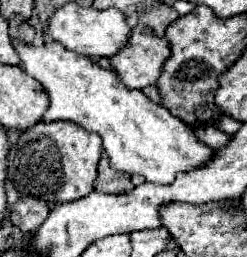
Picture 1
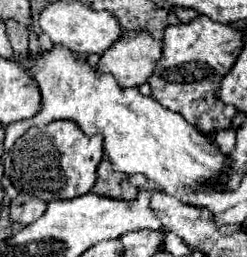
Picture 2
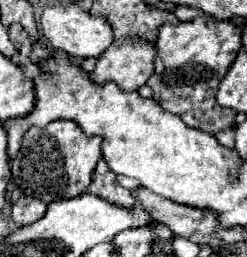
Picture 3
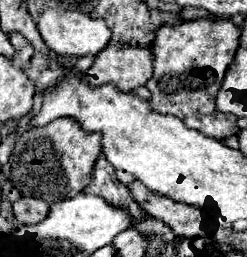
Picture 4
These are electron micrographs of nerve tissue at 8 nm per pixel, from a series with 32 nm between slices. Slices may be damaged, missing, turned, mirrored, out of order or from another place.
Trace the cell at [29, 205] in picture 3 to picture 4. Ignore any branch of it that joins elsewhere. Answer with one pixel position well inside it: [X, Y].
[30, 210]

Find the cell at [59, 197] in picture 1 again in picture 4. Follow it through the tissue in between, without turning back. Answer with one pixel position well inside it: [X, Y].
[50, 162]

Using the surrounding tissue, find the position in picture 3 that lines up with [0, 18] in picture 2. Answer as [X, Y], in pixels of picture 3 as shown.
[5, 21]

